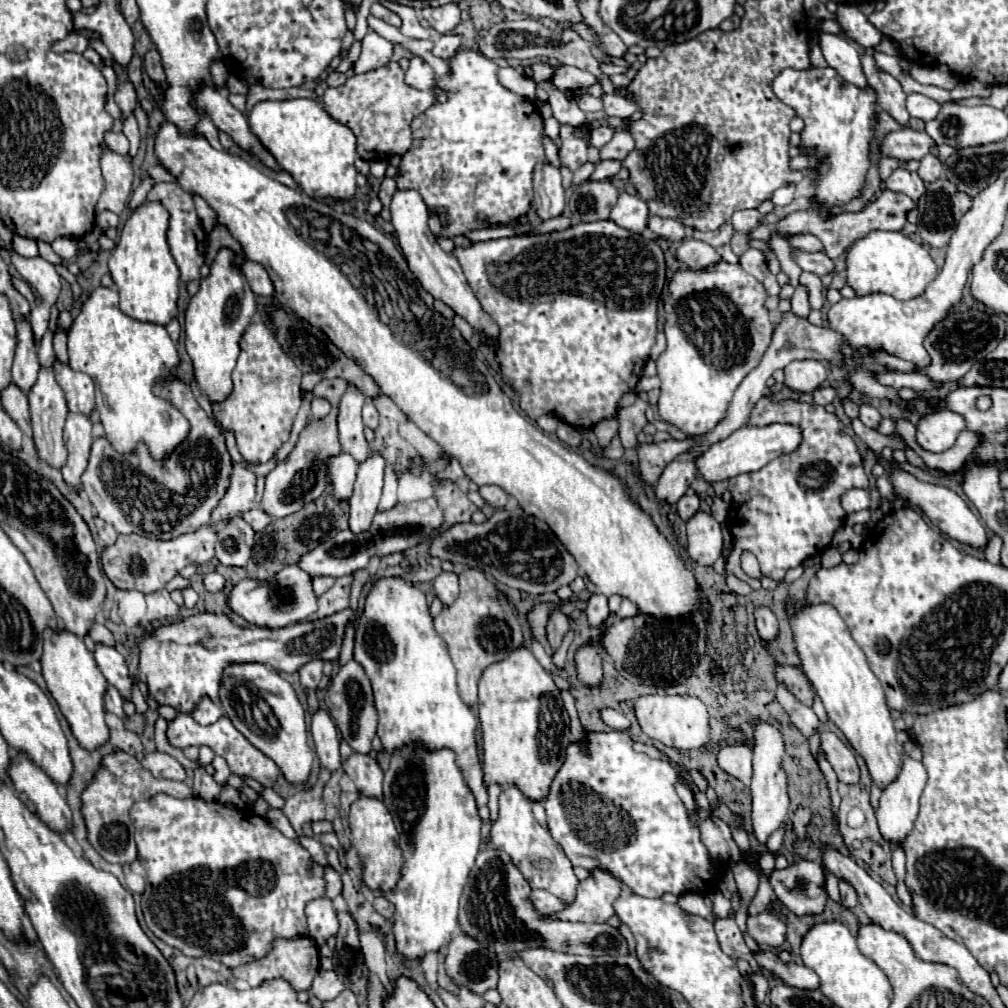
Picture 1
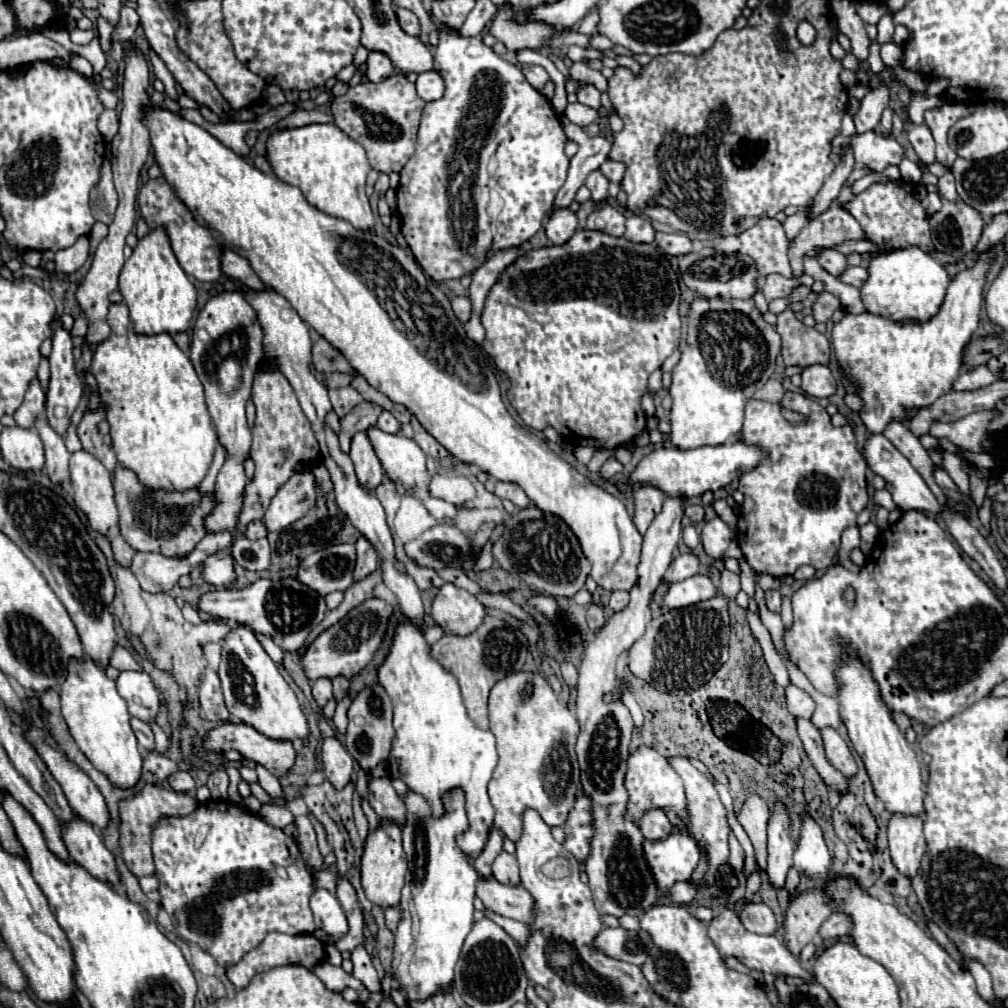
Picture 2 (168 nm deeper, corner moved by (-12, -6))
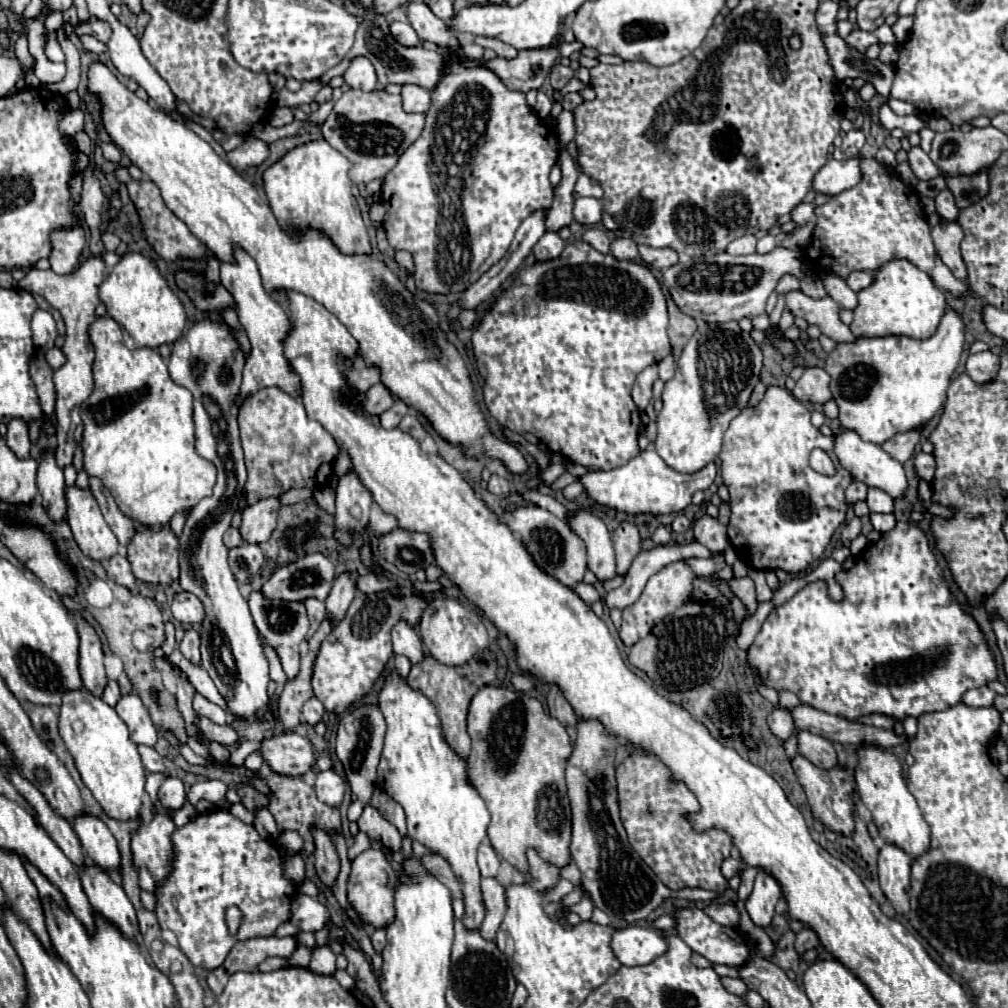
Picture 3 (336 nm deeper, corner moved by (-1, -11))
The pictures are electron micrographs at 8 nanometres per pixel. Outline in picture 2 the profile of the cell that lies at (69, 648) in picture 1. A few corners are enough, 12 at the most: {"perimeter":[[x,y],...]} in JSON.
{"perimeter":[[70,659],[62,715],[90,763],[118,787],[142,753],[116,683]]}

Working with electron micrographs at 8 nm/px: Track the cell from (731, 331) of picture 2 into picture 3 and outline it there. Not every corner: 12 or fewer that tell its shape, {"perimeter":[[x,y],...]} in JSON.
{"perimeter":[[709,324],[665,382],[655,450],[681,474],[719,456],[763,354]]}

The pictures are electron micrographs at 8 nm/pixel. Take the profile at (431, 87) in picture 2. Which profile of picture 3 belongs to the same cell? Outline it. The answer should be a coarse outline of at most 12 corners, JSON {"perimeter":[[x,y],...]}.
{"perimeter":[[413,84],[401,90],[403,110],[425,114],[431,104],[429,90]]}

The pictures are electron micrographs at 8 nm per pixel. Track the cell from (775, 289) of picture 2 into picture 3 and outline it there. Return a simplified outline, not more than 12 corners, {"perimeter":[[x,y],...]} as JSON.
{"perimeter":[[803,292],[787,294],[787,310],[819,326],[835,342],[857,336],[839,318],[839,306],[827,296],[813,300]]}

